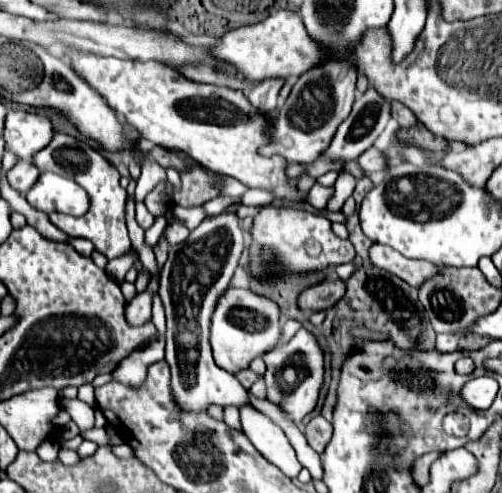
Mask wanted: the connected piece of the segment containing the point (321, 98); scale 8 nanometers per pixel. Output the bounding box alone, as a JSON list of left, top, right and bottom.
[263,60,357,164]

